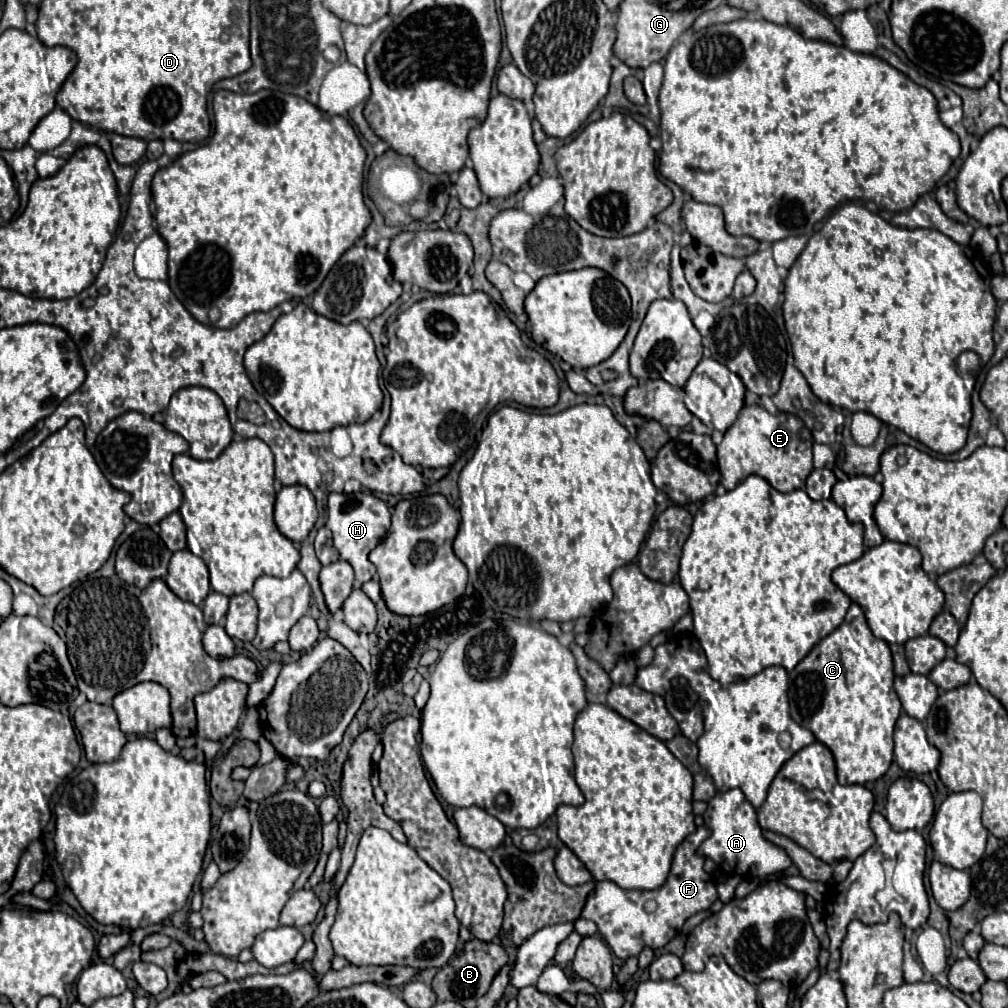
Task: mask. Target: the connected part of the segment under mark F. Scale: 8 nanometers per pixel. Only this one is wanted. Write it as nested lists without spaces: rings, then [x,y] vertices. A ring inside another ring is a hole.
[[[706,826],[696,828],[688,834],[674,852],[672,868],[666,882],[656,890],[624,890],[612,880],[596,882],[596,890],[588,896],[586,906],[582,910],[582,918],[594,920],[598,926],[598,934],[608,942],[612,952],[626,960],[628,956],[638,956],[642,948],[664,948],[682,928],[682,924],[696,912],[710,908],[716,900],[716,886],[712,878],[704,872],[704,856],[698,856],[696,850],[704,838],[708,838],[710,830]],[[648,900],[656,902],[654,912],[646,912],[644,904]]]

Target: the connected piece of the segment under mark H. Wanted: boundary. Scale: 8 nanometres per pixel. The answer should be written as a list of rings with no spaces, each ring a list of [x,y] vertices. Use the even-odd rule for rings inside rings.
[[[370,492],[356,494],[330,494],[328,496],[328,522],[326,528],[334,534],[334,546],[340,552],[340,558],[350,562],[356,574],[356,582],[364,584],[376,576],[376,566],[368,560],[368,552],[382,542],[390,528],[388,506]]]

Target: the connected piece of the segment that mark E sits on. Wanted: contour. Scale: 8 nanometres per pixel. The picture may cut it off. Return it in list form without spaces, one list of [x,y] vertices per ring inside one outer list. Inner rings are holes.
[[[744,406],[738,414],[738,420],[726,430],[724,440],[717,445],[717,464],[722,474],[722,486],[726,490],[732,490],[736,484],[740,484],[744,478],[756,474],[768,480],[778,492],[792,492],[796,488],[802,488],[808,474],[812,472],[812,432],[804,426],[804,422],[796,414],[780,412],[770,414],[762,406]]]

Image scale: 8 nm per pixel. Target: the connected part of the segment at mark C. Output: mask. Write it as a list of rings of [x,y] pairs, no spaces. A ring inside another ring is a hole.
[[[852,604],[848,608],[844,622],[830,636],[820,640],[808,652],[808,656],[802,662],[798,662],[798,666],[790,672],[788,682],[790,714],[800,726],[808,728],[818,742],[828,746],[836,762],[836,774],[840,784],[866,784],[878,780],[890,768],[894,750],[892,732],[902,712],[900,700],[892,692],[892,680],[894,680],[894,666],[890,648],[884,640],[878,640],[870,632],[864,612],[858,604]]]

